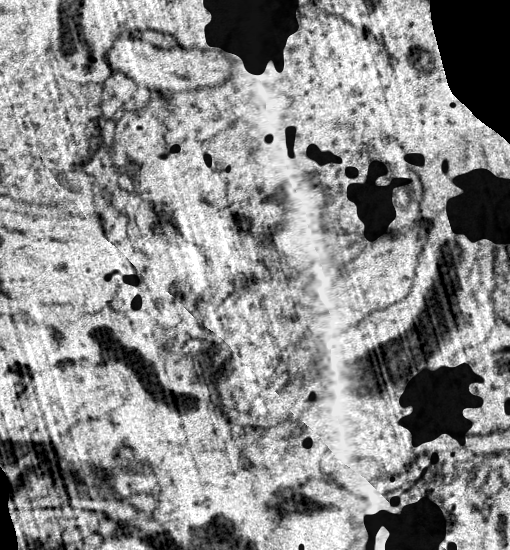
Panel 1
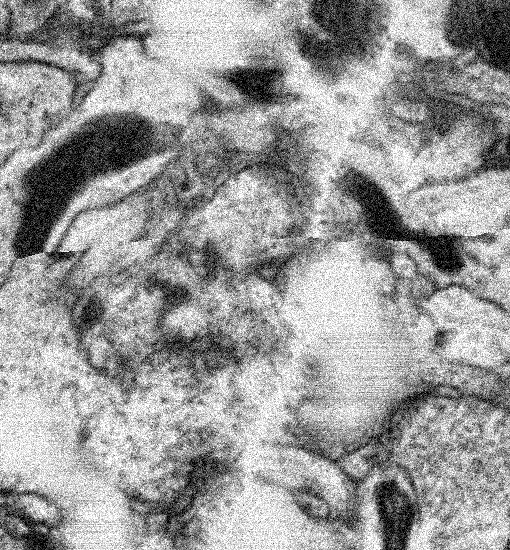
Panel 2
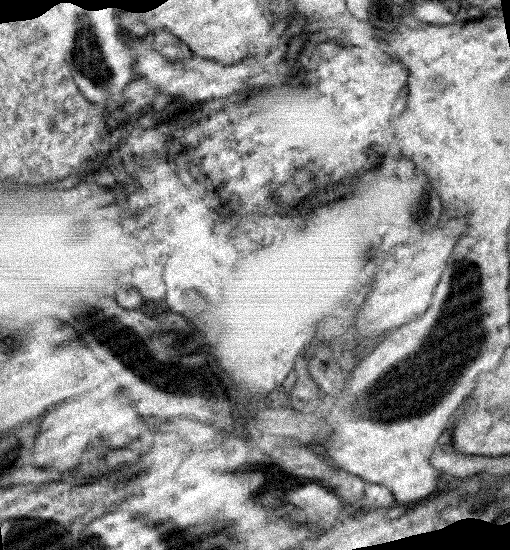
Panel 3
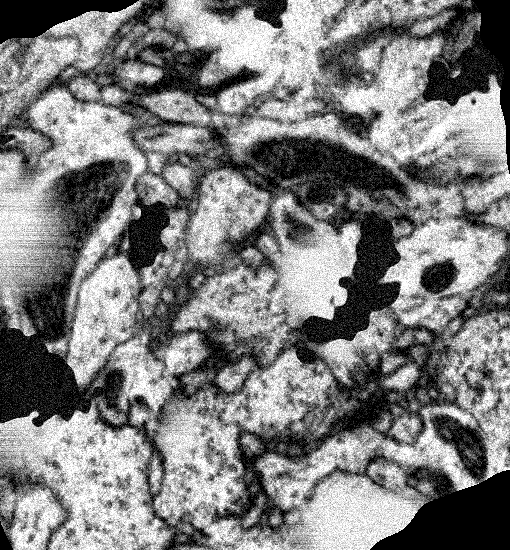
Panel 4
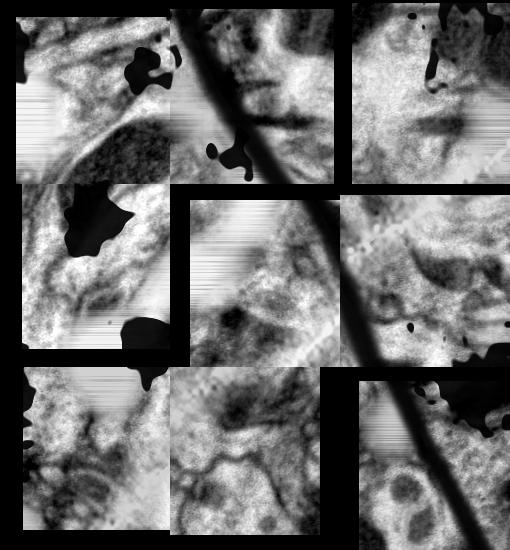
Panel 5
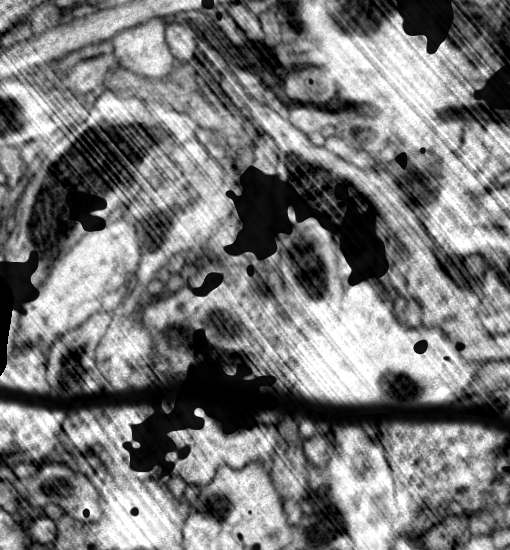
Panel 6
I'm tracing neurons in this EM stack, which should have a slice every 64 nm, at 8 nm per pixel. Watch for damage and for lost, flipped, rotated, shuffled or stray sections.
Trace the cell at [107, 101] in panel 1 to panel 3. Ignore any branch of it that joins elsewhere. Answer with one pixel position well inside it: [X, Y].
[137, 93]

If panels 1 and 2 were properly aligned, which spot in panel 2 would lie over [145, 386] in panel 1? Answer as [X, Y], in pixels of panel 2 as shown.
[383, 205]

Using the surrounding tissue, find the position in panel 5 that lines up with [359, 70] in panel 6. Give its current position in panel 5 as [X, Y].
[317, 87]

